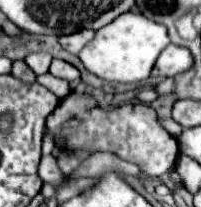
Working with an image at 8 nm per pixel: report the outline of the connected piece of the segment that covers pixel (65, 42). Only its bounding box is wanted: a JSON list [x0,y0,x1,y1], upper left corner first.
[57,29,95,55]

